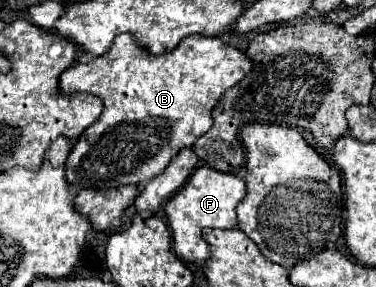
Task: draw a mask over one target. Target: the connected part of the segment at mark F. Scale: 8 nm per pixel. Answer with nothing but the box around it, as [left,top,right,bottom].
[165,166,245,262]

